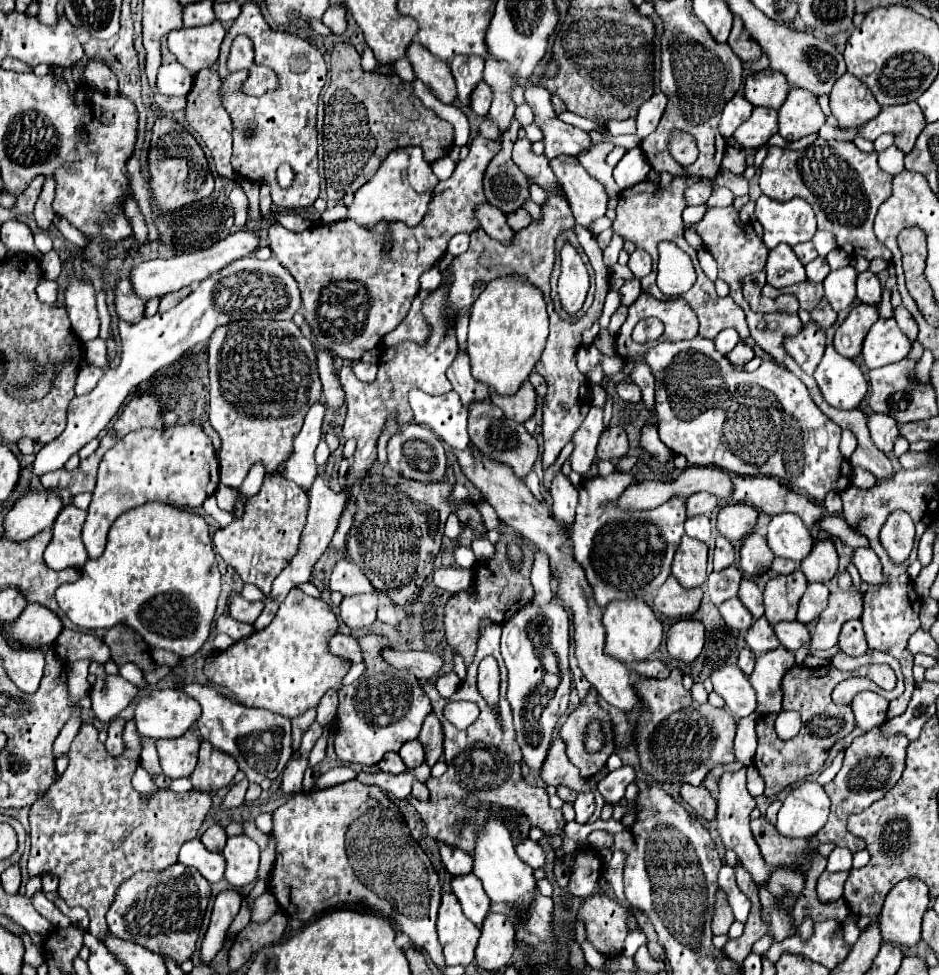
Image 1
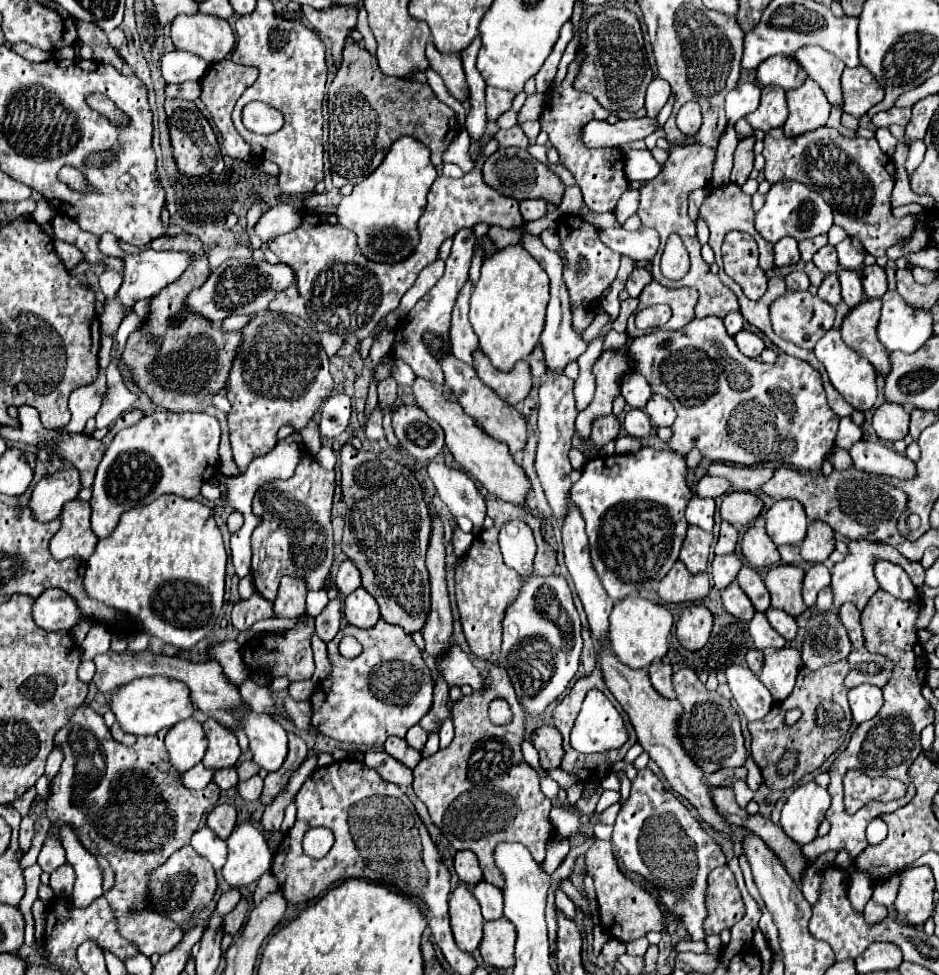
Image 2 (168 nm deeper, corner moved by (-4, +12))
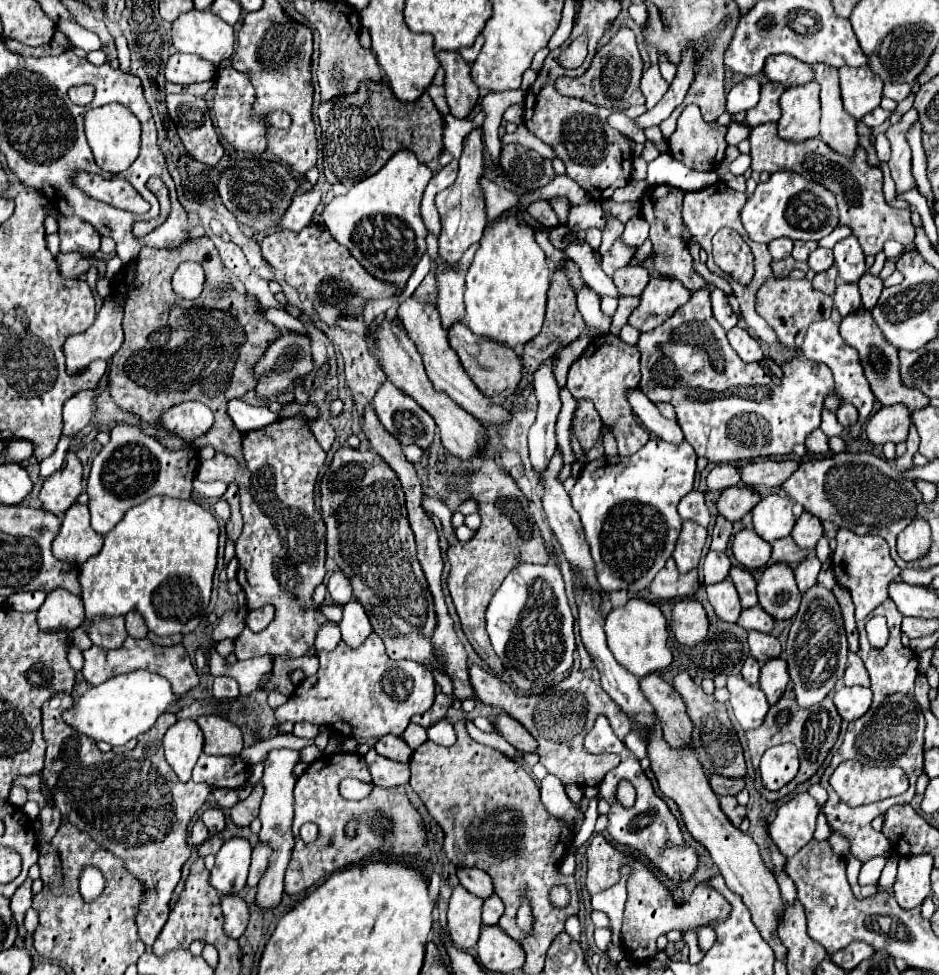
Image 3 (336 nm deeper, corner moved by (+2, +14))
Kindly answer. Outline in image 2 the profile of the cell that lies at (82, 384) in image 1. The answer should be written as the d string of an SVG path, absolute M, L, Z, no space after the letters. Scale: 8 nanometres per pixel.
M100 369L98 373L98 379L92 383L92 385L86 385L86 387L80 387L76 389L72 395L70 395L70 403L72 403L72 419L66 427L62 427L60 431L66 431L66 433L82 433L84 431L84 425L86 425L86 419L88 417L94 417L102 405L102 399L100 395L106 391L106 375L104 371Z

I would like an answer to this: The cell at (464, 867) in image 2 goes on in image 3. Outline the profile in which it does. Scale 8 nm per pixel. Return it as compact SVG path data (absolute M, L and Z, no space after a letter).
M458 867L458 879L460 879L460 885L464 889L468 889L470 893L474 893L474 895L478 895L482 899L486 899L488 895L494 893L492 879L482 869L476 869L476 867Z

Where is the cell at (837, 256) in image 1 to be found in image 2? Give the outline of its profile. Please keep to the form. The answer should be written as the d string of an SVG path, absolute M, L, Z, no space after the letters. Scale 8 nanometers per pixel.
M848 237L842 243L838 243L836 249L838 249L838 261L840 261L842 269L850 269L850 271L860 271L862 269L866 251L864 251L864 247L858 239Z

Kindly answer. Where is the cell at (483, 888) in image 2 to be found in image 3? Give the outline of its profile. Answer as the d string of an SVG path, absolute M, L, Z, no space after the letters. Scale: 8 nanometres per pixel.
M496 893L492 897L484 899L484 905L482 905L482 923L484 925L498 923L502 913L504 913L504 905L502 905L500 897L496 897Z

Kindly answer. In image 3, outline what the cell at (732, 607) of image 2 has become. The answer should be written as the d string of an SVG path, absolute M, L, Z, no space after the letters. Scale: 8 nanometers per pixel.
M724 579L722 583L716 583L716 585L708 585L708 601L710 605L714 607L716 615L722 619L722 621L732 621L736 623L740 613L742 613L742 605L740 605L740 599L738 599L738 593L736 593L736 587Z

